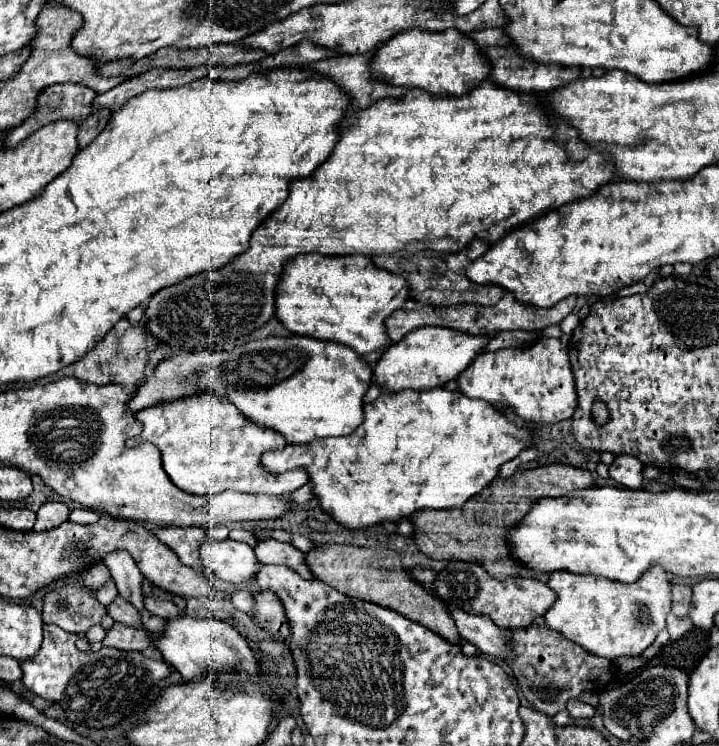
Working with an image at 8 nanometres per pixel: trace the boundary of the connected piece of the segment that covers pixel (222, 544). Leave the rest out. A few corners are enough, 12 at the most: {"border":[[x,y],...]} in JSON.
{"border":[[203,543],[205,565],[223,581],[255,581],[261,567],[247,543]]}

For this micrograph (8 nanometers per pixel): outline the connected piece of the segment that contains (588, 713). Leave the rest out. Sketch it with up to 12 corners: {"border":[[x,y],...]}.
{"border":[[579,699],[567,701],[569,717],[583,719],[595,715],[593,707]]}

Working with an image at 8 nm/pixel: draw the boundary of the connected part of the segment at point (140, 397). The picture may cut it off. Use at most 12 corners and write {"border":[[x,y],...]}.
{"border":[[299,335],[165,357],[127,403],[211,391],[289,445],[363,419],[371,369]]}

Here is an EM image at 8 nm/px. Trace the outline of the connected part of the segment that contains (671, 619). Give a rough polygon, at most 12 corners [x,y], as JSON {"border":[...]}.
{"border":[[667,615],[671,639],[679,639],[693,627],[689,617]]}

